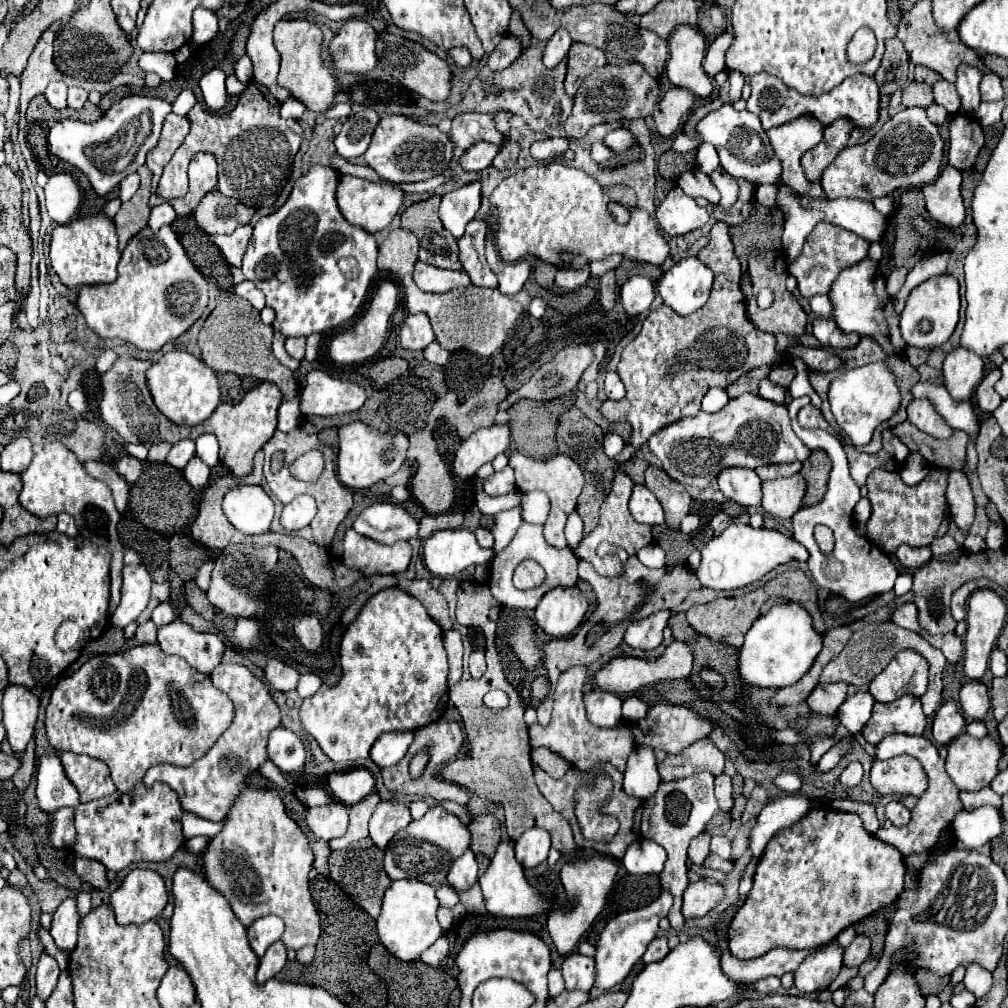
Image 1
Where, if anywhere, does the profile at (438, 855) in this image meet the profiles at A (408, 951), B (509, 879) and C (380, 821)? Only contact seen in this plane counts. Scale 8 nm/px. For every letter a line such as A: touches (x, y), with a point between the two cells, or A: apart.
A: touches (415, 880)
B: apart
C: touches (396, 833)

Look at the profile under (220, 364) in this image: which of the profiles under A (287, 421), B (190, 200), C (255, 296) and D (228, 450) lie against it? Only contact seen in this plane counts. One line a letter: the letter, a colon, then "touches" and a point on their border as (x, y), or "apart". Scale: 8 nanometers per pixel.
A: touches (292, 396)
B: apart
C: touches (246, 300)
D: touches (276, 385)

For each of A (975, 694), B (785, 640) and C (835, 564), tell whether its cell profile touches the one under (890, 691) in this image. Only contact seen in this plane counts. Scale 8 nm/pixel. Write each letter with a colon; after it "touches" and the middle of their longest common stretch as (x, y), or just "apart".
A: apart
B: apart
C: apart

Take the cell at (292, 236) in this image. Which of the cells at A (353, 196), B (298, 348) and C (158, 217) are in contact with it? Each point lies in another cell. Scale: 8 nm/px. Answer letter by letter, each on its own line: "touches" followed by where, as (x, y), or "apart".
A: touches (342, 213)
B: touches (296, 337)
C: apart

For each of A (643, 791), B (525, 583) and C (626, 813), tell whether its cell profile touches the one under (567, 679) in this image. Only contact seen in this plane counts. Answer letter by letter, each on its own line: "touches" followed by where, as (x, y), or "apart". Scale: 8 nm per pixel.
A: touches (627, 759)
B: apart
C: touches (612, 765)

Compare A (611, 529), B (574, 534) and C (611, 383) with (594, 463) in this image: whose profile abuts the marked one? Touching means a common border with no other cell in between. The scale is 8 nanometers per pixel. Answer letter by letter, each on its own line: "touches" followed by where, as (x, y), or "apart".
A: touches (601, 505)
B: touches (581, 520)
C: apart

